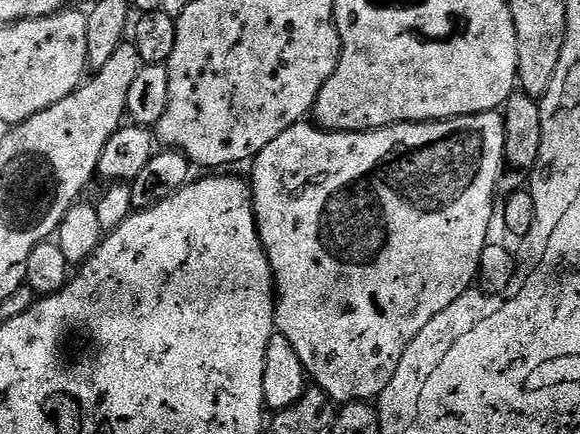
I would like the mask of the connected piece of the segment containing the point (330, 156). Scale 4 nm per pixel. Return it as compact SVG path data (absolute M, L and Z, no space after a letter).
M499 112L476 113L473 117L451 117L445 121L422 121L419 123L409 123L406 125L388 125L384 129L371 129L365 133L329 133L326 129L321 129L315 123L301 123L290 127L286 131L282 131L282 135L278 135L278 139L274 139L274 143L270 143L270 147L266 147L251 162L252 177L250 176L250 188L252 190L252 206L256 212L256 226L258 227L258 235L260 242L264 245L264 250L268 256L268 261L272 264L272 275L274 278L274 292L276 294L276 324L278 326L279 336L290 339L290 347L294 347L294 351L298 351L298 359L302 359L304 371L314 382L315 388L323 391L326 396L334 403L351 403L353 401L363 401L372 403L383 393L384 388L390 383L390 379L394 379L394 375L398 371L398 367L402 363L402 357L406 354L406 349L410 347L410 343L414 342L415 337L420 331L436 315L445 311L446 307L450 307L459 296L465 291L473 288L474 282L478 277L478 269L480 256L485 245L489 244L488 228L492 225L492 208L497 208L498 197L496 201L496 185L501 184L502 172L500 168L505 168L504 160L504 144L506 143L506 127L504 126L503 116Z

